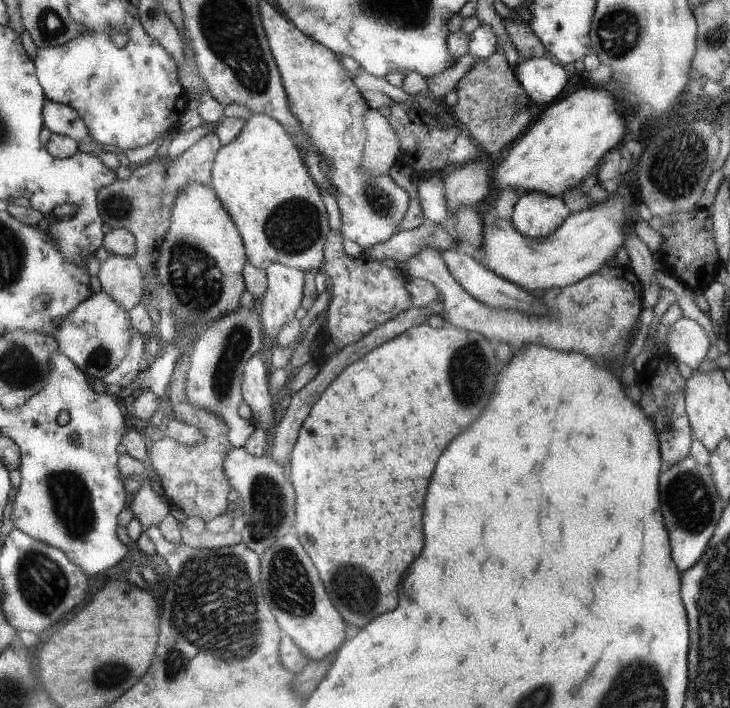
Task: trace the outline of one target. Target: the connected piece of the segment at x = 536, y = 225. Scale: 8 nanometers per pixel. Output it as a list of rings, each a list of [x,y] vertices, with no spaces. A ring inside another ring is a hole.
[[[528,192],[514,204],[510,221],[523,236],[538,239],[554,233],[570,214],[560,197]]]

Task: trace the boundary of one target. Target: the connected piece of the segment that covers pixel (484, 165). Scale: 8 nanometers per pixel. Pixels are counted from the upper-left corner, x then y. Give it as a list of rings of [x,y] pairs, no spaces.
[[[489,157],[477,159],[451,171],[444,178],[449,211],[454,214],[457,207],[472,207],[485,198],[489,192],[489,183],[492,182],[492,166],[493,160]]]

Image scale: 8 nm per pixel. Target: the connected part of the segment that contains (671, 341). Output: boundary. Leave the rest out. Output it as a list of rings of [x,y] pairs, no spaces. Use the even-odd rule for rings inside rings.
[[[681,317],[669,327],[666,352],[676,362],[683,362],[695,371],[705,359],[709,348],[709,339],[700,325]]]

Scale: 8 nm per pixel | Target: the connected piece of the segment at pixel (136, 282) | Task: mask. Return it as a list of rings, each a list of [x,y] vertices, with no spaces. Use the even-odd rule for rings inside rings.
[[[113,255],[100,265],[98,278],[102,290],[113,296],[127,312],[142,302],[146,278],[135,258]]]

